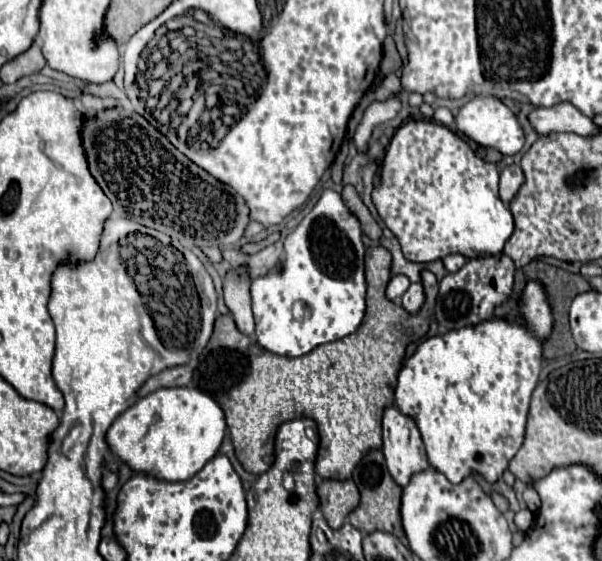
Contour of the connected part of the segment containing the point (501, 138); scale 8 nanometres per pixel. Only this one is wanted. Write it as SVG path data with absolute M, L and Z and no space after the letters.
M492 95L470 99L456 115L456 131L462 131L468 139L476 141L482 147L498 149L502 155L516 155L526 141L526 135L518 123L518 117L498 97L492 97Z

